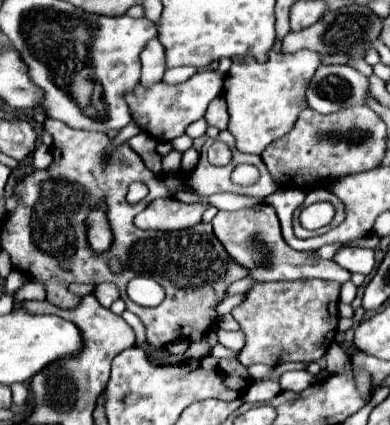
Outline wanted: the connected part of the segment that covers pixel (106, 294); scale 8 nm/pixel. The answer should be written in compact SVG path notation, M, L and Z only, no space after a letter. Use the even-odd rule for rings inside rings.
M101 283L95 287L93 295L99 299L99 303L103 307L111 307L111 303L119 297L119 291L117 291L117 287L113 287L113 283Z

